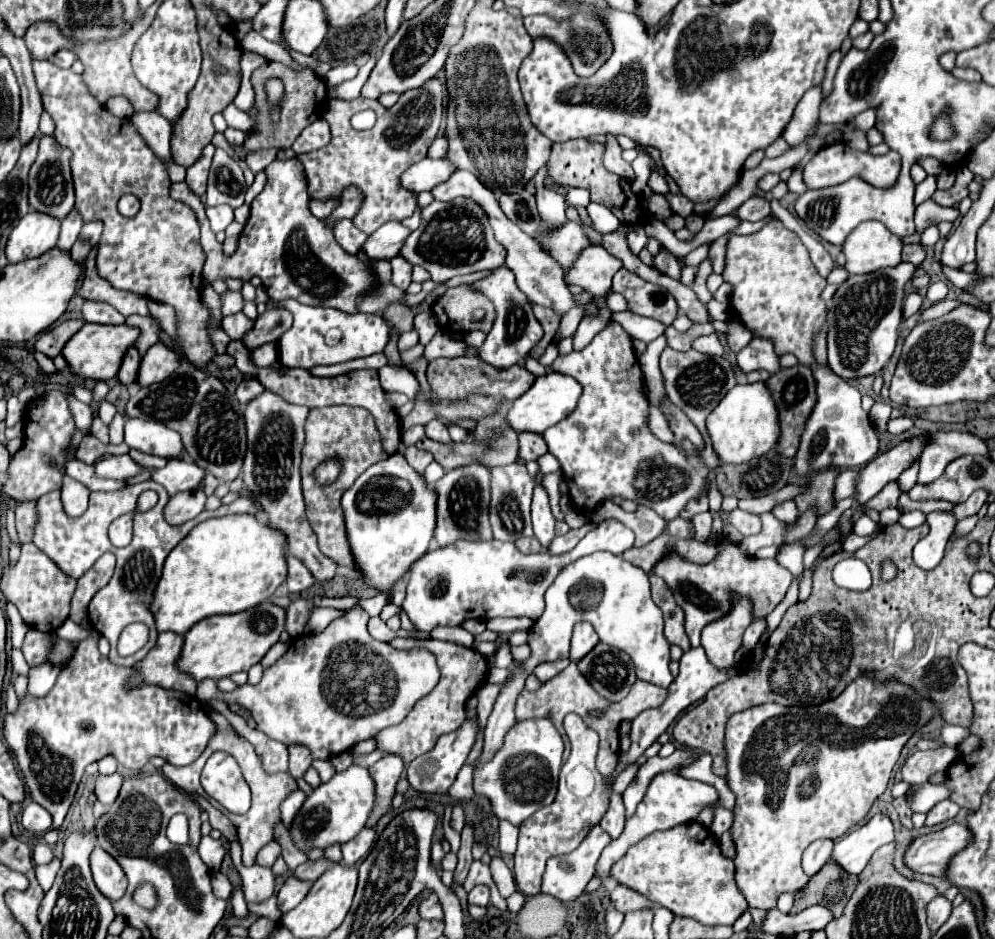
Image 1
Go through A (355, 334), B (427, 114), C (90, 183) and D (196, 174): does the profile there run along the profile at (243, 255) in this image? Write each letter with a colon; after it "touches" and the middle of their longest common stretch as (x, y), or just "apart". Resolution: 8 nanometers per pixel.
A: touches (321, 306)
B: touches (304, 177)
C: touches (199, 228)
D: touches (192, 189)

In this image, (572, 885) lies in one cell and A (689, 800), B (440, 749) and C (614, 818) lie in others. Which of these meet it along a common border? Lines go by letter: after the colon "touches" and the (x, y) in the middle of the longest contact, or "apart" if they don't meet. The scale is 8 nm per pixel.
A: touches (601, 853)
B: apart
C: touches (605, 831)

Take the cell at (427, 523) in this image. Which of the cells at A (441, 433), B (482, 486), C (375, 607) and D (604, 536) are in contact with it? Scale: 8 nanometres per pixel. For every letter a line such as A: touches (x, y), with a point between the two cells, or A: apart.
A: apart
B: touches (435, 509)
C: touches (382, 592)
D: touches (416, 560)

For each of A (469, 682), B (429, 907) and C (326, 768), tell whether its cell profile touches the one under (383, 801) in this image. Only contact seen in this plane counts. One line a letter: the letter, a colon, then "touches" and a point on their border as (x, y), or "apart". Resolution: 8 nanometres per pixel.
A: touches (399, 757)
B: apart
C: apart

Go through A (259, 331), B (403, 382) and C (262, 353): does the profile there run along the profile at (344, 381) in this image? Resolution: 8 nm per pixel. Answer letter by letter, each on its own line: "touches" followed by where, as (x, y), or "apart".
A: touches (246, 345)
B: touches (380, 382)
C: touches (257, 363)

